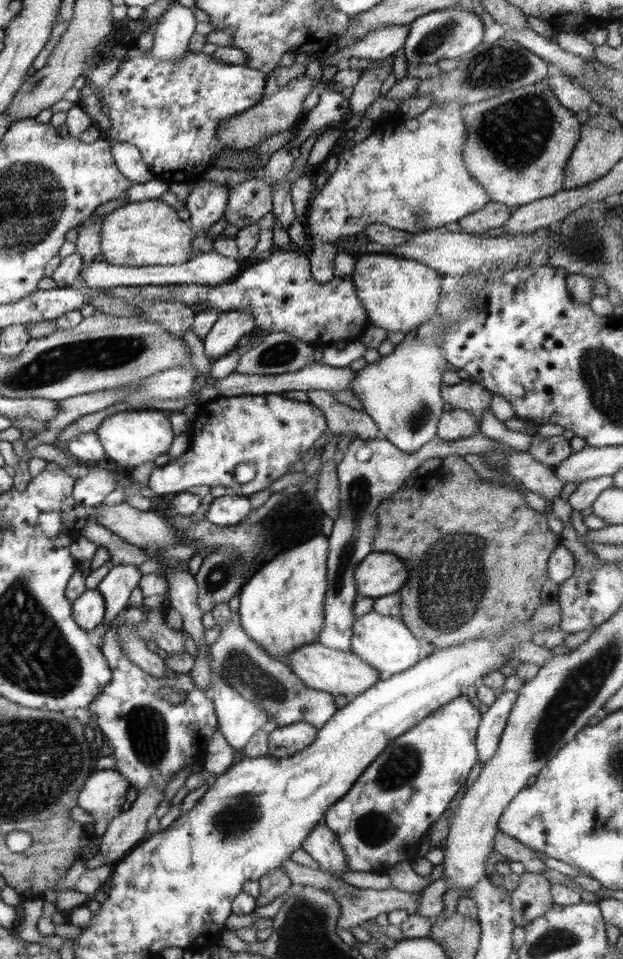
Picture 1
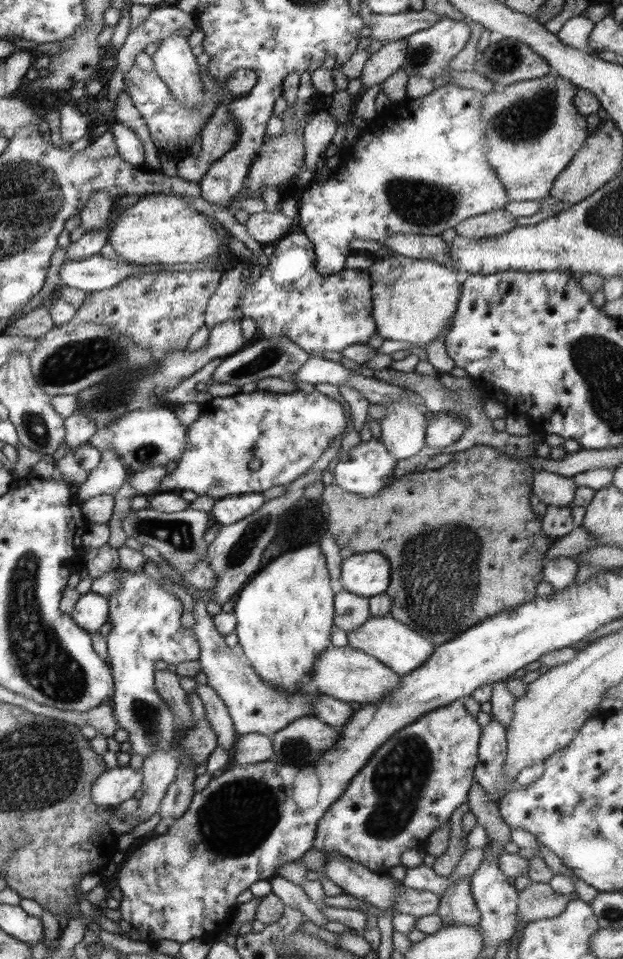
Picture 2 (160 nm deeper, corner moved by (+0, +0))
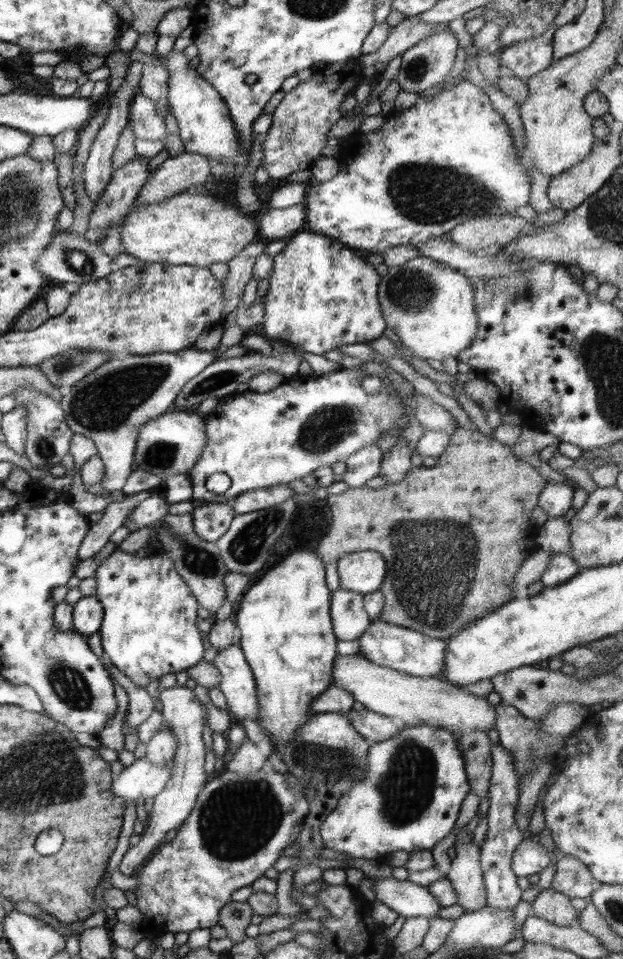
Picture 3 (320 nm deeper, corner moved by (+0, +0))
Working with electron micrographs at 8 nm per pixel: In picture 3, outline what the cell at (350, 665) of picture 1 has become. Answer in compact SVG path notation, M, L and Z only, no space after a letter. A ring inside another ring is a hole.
M337 655L333 666L333 684L348 690L366 709L388 718L400 718L405 726L425 724L432 728L453 730L458 735L479 730L488 734L497 723L497 706L476 696L466 687L452 685L440 677L420 678L378 666L363 655Z

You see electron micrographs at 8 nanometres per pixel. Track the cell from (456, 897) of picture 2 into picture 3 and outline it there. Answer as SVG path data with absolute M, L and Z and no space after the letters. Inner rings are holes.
M471 831L467 835L460 835L457 837L454 844L454 850L457 852L457 855L452 859L451 868L446 878L457 890L457 905L463 906L465 912L480 910L487 905L487 892L483 879L483 874L485 872L480 862L481 850L473 841L473 832Z

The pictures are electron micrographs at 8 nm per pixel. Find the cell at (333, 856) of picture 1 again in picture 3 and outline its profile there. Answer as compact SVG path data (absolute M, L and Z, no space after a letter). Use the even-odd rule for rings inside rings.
M394 877L386 879L370 878L374 882L375 900L380 900L406 918L424 916L435 918L443 906L428 890L408 879L400 881Z

